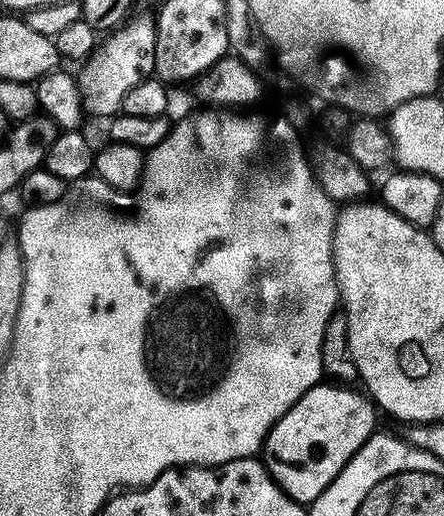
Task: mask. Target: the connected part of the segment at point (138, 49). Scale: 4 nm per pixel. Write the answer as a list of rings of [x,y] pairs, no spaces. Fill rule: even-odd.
[[[130,18],[120,29],[112,32],[109,39],[100,44],[89,56],[79,72],[84,114],[97,119],[112,120],[124,112],[127,97],[155,75],[155,45],[157,44],[157,20]]]

